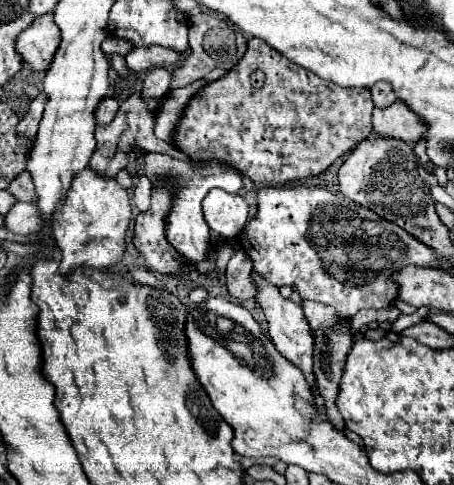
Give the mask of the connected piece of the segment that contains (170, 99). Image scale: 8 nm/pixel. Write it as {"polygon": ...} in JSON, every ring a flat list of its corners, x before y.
{"polygon":[[195,81,191,85,173,89,163,97,163,101,159,105,159,113,155,113,155,135,157,135,157,139,171,143,171,135,173,135,171,131,175,129,185,105,193,97,193,93,203,89,203,85,205,85,205,81]]}

